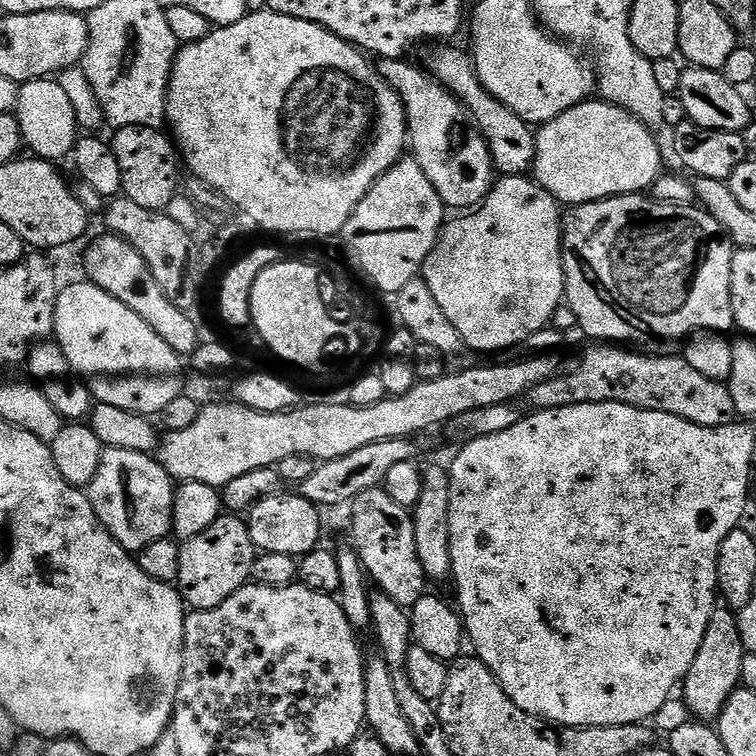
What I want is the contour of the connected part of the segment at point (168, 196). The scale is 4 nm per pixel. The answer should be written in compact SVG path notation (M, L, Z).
M130 126L115 129L113 136L116 137L111 137L110 140L118 158L118 167L122 170L123 195L128 196L130 202L138 202L138 206L146 206L146 210L155 212L165 211L169 202L178 195L176 179L180 176L181 168L178 163L178 149L167 135L163 136L164 134L158 128Z

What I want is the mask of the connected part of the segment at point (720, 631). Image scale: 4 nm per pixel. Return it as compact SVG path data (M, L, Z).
M718 606L714 614L710 614L706 638L702 638L702 646L698 646L698 658L694 658L694 666L690 666L688 675L682 681L684 704L693 712L691 715L697 721L715 721L732 693L741 687L740 675L744 655L746 649L740 637L737 613L727 606Z

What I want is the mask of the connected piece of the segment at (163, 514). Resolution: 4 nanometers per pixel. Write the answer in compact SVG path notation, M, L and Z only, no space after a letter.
M105 448L98 474L87 489L94 514L122 547L133 554L150 542L169 539L172 532L172 507L176 488L168 471L155 455L121 448Z

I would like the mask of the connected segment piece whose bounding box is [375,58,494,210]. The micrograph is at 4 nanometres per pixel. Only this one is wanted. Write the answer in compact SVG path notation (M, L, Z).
M379 58L375 61L378 75L394 89L400 101L404 103L404 118L408 122L407 143L410 145L411 155L418 162L418 166L422 166L426 178L430 178L434 190L438 190L445 206L449 209L475 209L486 199L494 183L494 165L488 143L485 142L484 135L480 133L460 99L452 95L435 76L429 74L423 67L415 68L414 65L408 63L407 59L395 60L394 58Z

